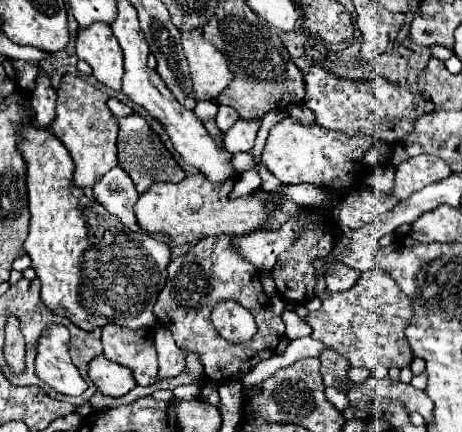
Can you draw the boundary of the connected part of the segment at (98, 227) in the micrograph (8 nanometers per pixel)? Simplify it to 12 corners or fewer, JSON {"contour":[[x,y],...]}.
{"contour":[[20,129],[24,249],[54,315],[152,327],[170,247],[74,187],[50,131]]}

